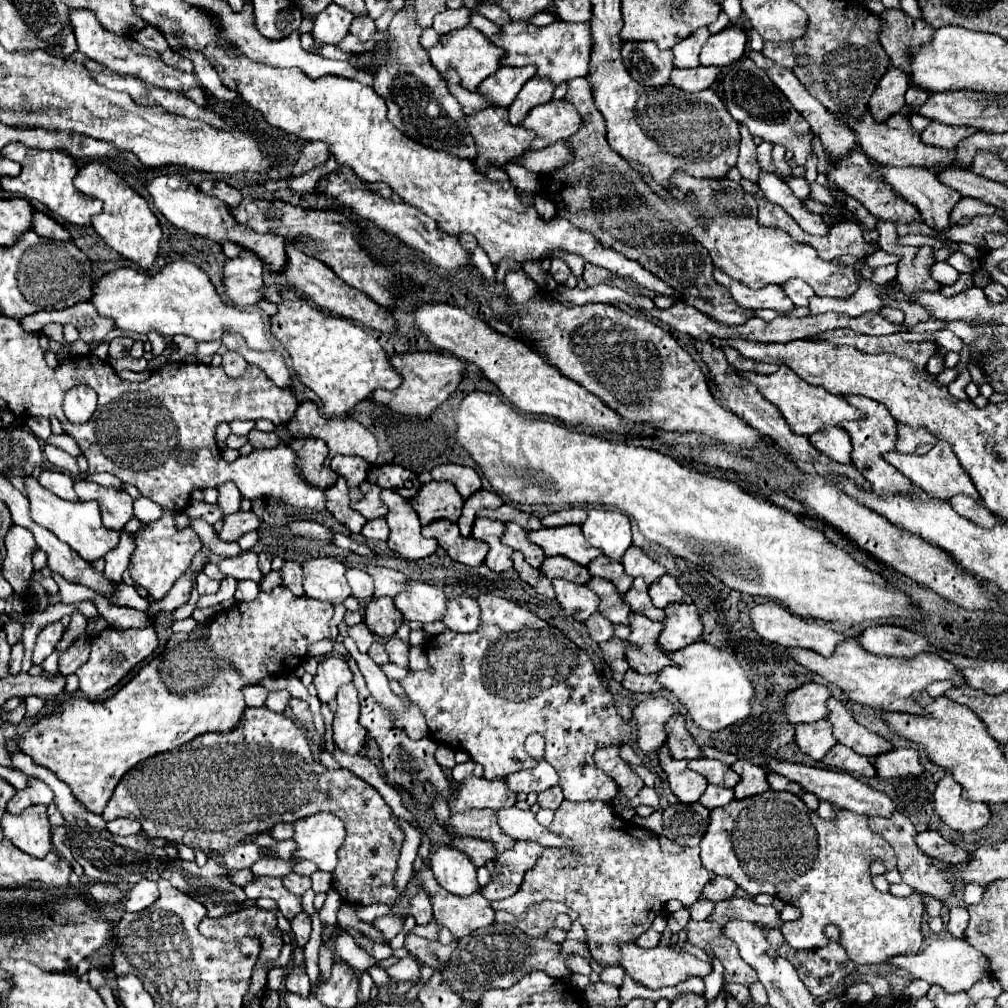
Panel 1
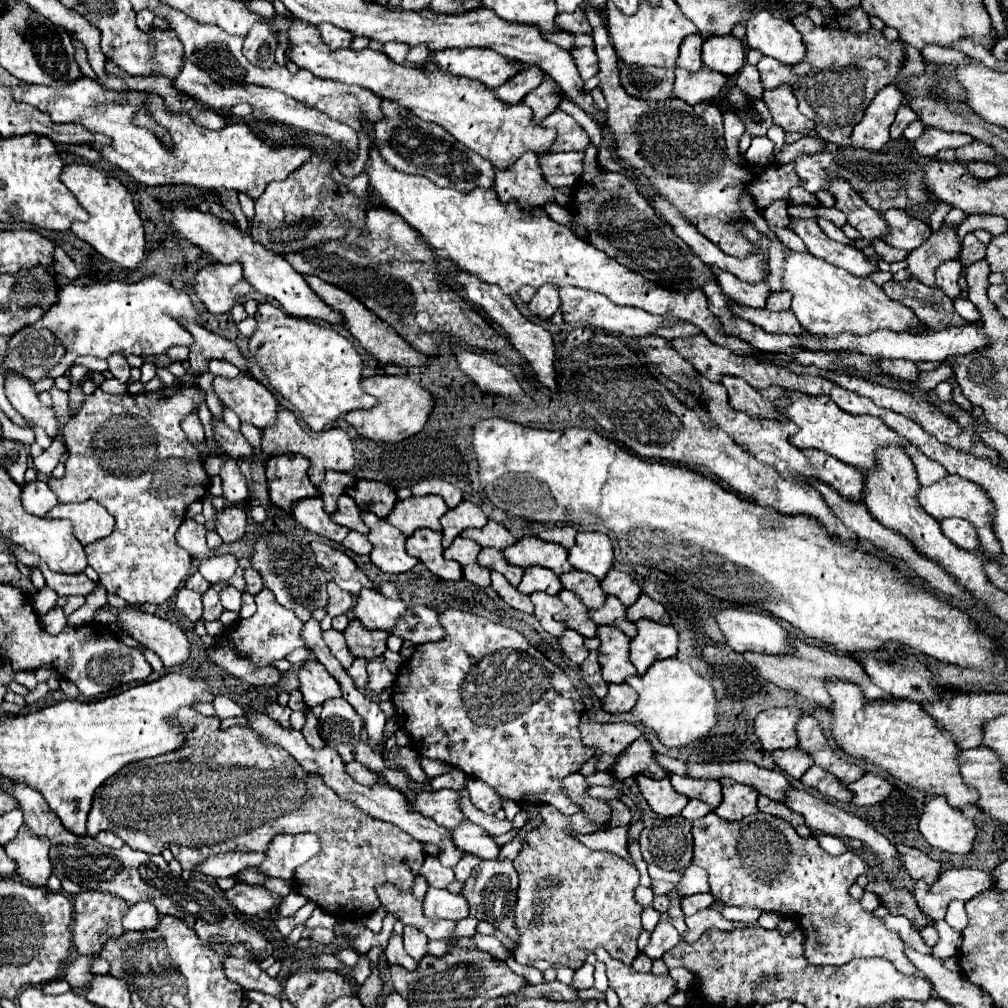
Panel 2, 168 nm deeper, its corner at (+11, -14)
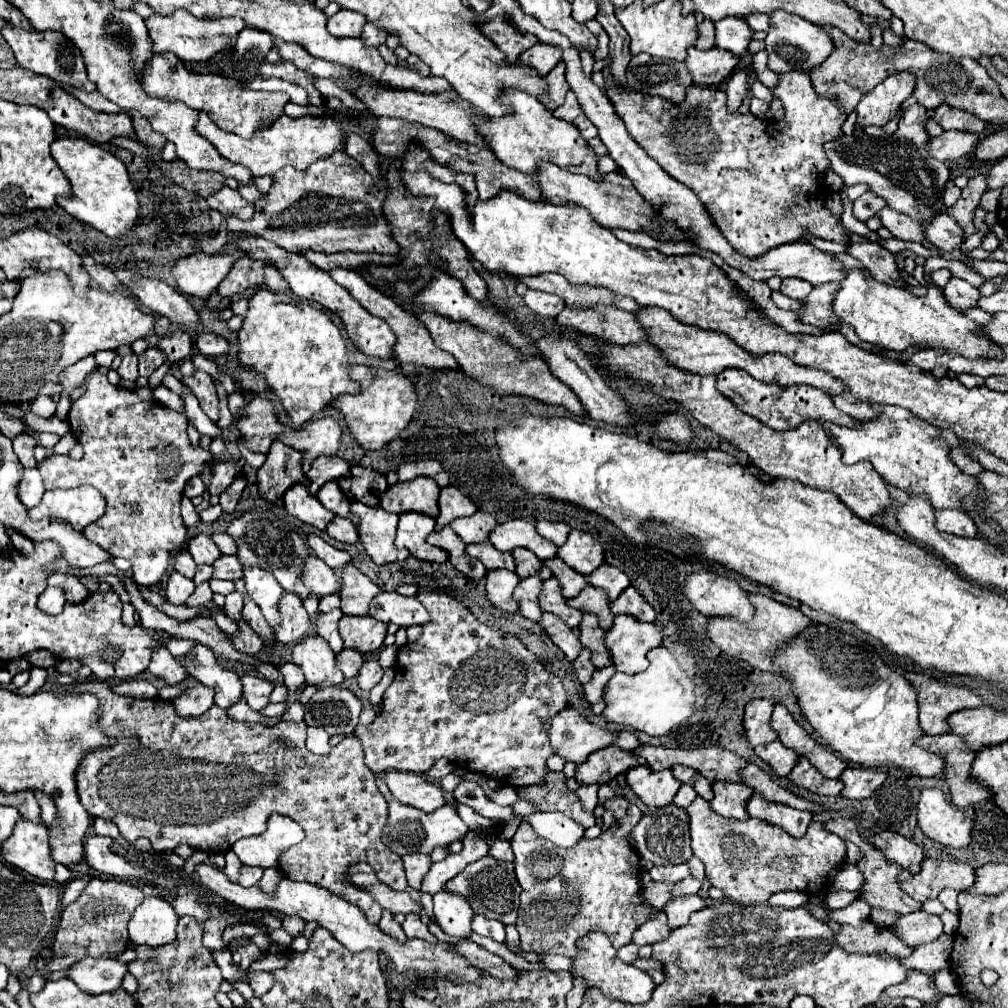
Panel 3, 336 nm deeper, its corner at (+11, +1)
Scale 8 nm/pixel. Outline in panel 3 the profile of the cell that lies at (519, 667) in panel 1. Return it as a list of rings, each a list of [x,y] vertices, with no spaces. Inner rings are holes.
[[[419,593],[417,595],[419,603],[427,609],[429,613],[429,621],[423,627],[421,637],[415,643],[407,643],[399,649],[397,655],[397,665],[395,665],[395,681],[391,683],[391,687],[385,691],[385,697],[381,701],[381,707],[377,711],[377,717],[373,723],[369,725],[357,725],[355,735],[363,741],[363,749],[365,749],[365,765],[373,771],[411,771],[411,773],[425,773],[437,759],[445,757],[447,761],[451,761],[453,765],[457,765],[463,771],[473,771],[473,773],[483,773],[487,777],[497,779],[499,783],[505,785],[513,785],[513,787],[523,787],[523,785],[541,785],[543,783],[543,775],[549,771],[545,761],[549,755],[553,755],[553,751],[549,749],[549,737],[545,737],[545,725],[551,721],[553,715],[557,715],[561,709],[567,707],[567,693],[563,689],[563,683],[551,675],[547,671],[545,665],[541,665],[533,653],[527,651],[525,645],[521,645],[521,641],[513,635],[501,635],[501,631],[487,627],[485,623],[481,623],[463,603],[459,603],[457,599],[449,597],[447,593]],[[395,749],[395,753],[391,755],[389,751]]]

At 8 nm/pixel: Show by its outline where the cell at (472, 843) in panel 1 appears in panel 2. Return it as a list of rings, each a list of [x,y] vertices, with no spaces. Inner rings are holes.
[[[427,856],[423,866],[421,866],[421,874],[427,878],[429,884],[433,884],[435,888],[447,888],[449,884],[455,882],[455,870],[453,868],[445,868],[437,856]]]

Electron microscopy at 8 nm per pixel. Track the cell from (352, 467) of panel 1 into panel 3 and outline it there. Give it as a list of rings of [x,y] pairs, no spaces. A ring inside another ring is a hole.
[[[321,455],[311,463],[311,469],[307,471],[307,479],[311,481],[309,485],[309,493],[317,495],[317,489],[321,489],[321,485],[325,485],[327,481],[335,481],[341,477],[347,477],[351,465],[343,459],[339,459],[337,455]]]

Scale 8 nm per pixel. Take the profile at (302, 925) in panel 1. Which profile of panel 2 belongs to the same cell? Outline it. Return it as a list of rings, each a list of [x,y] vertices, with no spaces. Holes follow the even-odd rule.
[[[225,960],[225,974],[231,976],[233,982],[241,984],[243,988],[249,990],[261,990],[265,994],[283,998],[283,978],[269,978],[257,962],[245,962],[245,960]]]

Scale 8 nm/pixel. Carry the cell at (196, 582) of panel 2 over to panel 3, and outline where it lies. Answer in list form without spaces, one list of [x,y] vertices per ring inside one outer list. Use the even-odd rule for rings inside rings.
[[[181,549],[181,551],[175,555],[173,567],[175,567],[175,571],[177,571],[177,573],[181,573],[181,575],[185,575],[185,577],[189,577],[189,579],[193,579],[195,569],[197,569],[195,561],[191,559],[189,551],[185,551],[185,549]]]

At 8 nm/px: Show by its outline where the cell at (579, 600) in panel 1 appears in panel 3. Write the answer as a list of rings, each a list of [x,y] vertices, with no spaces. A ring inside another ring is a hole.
[[[527,577],[523,579],[517,589],[513,591],[513,599],[519,603],[519,613],[531,621],[541,619],[541,609],[537,605],[537,593],[541,591],[541,579],[539,577]]]

